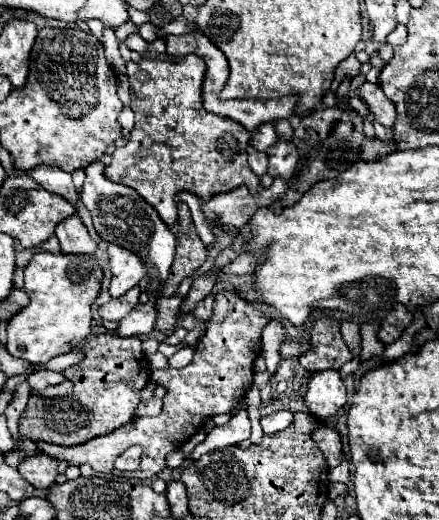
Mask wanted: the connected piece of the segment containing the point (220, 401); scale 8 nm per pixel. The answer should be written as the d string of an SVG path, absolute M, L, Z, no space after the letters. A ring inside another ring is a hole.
M237 290L217 292L213 312L215 314L209 318L207 330L199 339L193 362L189 366L181 370L163 368L151 372L151 378L169 390L163 398L163 412L159 416L137 418L137 422L131 422L131 426L123 426L115 430L115 434L107 438L95 438L83 446L51 446L47 442L37 442L37 450L59 462L67 462L69 466L89 464L97 474L109 474L113 472L115 458L129 446L139 444L142 447L141 462L139 468L129 476L147 479L161 472L165 468L165 456L181 448L187 438L203 428L207 418L213 418L215 414L227 414L231 404L245 396L253 380L253 362L261 354L261 330L269 324L269 316L249 304Z

